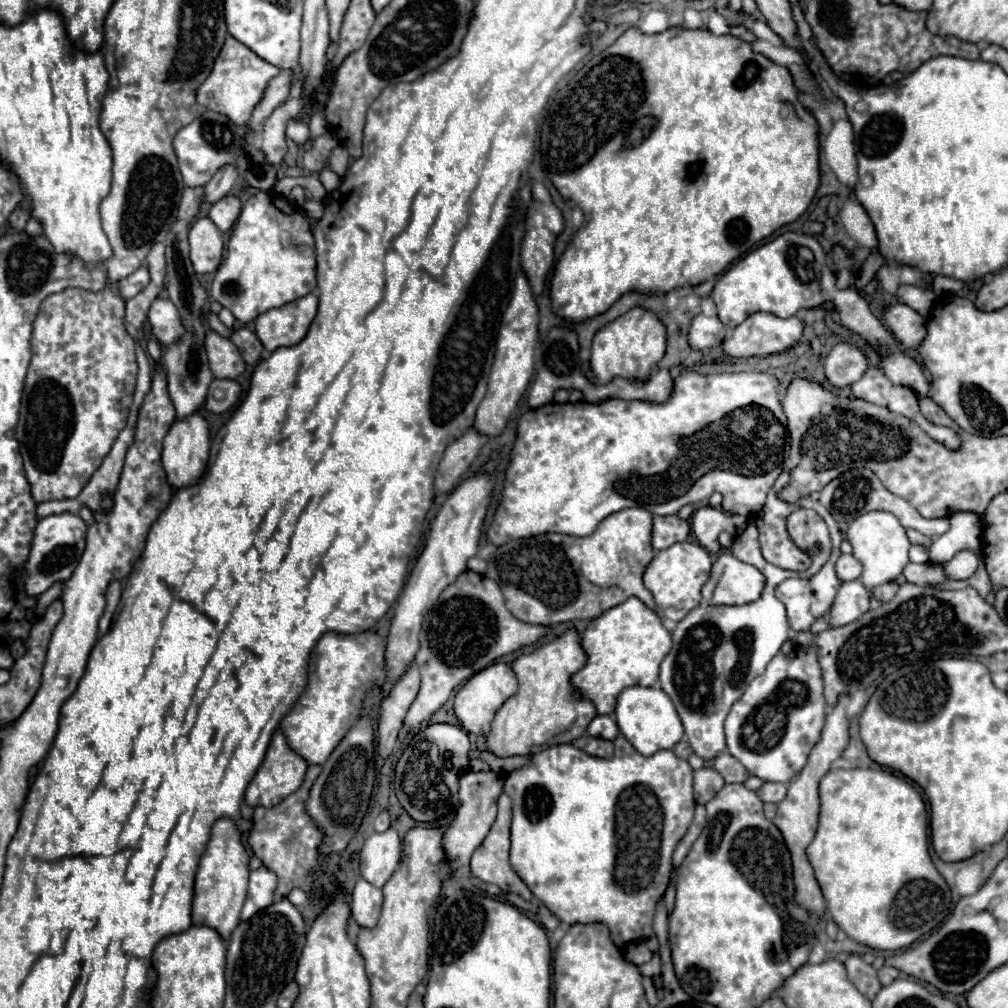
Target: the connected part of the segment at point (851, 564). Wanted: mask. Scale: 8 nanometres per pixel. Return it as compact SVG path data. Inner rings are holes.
M842 554L836 562L836 572L838 572L838 578L844 582L858 580L862 574L862 564L852 554Z

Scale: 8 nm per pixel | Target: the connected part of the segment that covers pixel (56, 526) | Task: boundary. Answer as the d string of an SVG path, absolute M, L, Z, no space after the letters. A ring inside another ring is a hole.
M72 512L52 514L38 522L34 530L34 542L32 552L26 562L26 578L24 578L24 590L32 596L38 596L46 592L54 582L68 580L78 566L78 560L86 548L86 522Z

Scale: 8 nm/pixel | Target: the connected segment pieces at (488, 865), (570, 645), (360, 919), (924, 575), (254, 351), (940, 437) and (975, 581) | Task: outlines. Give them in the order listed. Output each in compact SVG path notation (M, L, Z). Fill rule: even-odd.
M508 794L500 796L500 806L498 806L498 818L492 824L488 836L484 838L484 842L480 844L480 848L476 850L476 854L472 856L470 862L470 872L474 878L482 880L482 882L490 882L500 886L504 892L514 892L520 894L524 900L532 900L532 892L526 888L526 884L522 882L522 878L510 868L508 862L508 848L510 848L510 820L512 820L512 812L510 812L510 798Z
M568 630L566 634L540 646L532 654L522 654L516 658L512 662L512 668L518 678L518 692L508 698L496 712L492 730L486 738L488 752L496 754L498 758L530 756L534 750L548 744L574 742L580 738L596 716L594 704L574 694L574 688L570 684L570 676L578 672L584 662L586 654L574 630Z
M360 878L352 890L352 918L362 928L374 928L380 918L382 890Z
M910 562L910 564L904 568L904 578L906 578L906 582L918 584L918 586L944 584L944 582L950 580L950 578L946 576L944 568L942 568L940 564L932 564L932 562L926 562L926 564L914 564L914 562Z
M248 328L234 330L232 336L230 336L230 340L232 340L232 342L236 344L236 348L242 352L242 358L244 358L246 364L252 364L252 366L254 366L254 364L260 360L264 346L260 344L258 336L256 336L252 330L248 330Z
M934 426L934 428L936 428L936 432L930 430L930 436L932 436L934 440L946 444L948 448L958 448L958 446L960 446L960 438L956 436L956 432L954 432L952 428L944 428L944 430L942 430L940 426Z
M983 563L980 564L978 572L976 572L972 578L968 578L968 580L966 580L966 586L972 586L972 588L976 588L980 596L986 596L986 594L990 594L990 592L994 590L994 586L992 586L992 580L990 580L990 576L988 576L988 572L986 572L986 568L984 568Z

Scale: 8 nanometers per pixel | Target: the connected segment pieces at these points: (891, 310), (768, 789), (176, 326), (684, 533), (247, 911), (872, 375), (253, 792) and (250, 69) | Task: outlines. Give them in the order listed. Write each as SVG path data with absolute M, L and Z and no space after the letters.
M906 304L886 306L884 320L896 340L906 348L918 348L926 336L926 320Z
M766 782L760 790L756 790L760 800L762 802L782 802L784 796L786 796L786 784L772 784L772 782Z
M156 298L148 310L148 322L152 326L154 336L162 346L172 344L176 338L182 336L184 328L180 324L178 312L168 298Z
M654 516L652 548L660 552L676 542L684 542L690 534L690 524L678 516Z
M266 866L250 872L250 886L246 904L242 908L242 920L250 920L250 916L254 916L258 910L268 908L274 902L276 882L278 876L274 876L274 872L270 872Z
M870 366L866 374L850 386L850 390L854 398L862 398L876 406L884 406L910 420L920 420L916 394L904 386L894 386L876 366Z
M278 728L272 736L272 742L268 746L268 752L266 752L262 766L258 768L256 776L252 778L252 782L246 788L246 804L250 804L250 806L260 804L260 806L272 808L274 804L282 802L290 792L296 792L300 788L304 774L306 774L306 768L308 768L308 762L288 746L284 732Z
M226 36L226 42L222 46L222 52L218 54L218 60L214 62L210 76L198 86L196 100L198 100L198 104L228 116L234 124L244 126L248 122L254 106L260 102L268 80L274 78L278 72L280 70L274 64L262 60L258 54L254 54L248 46L244 46L236 38Z

